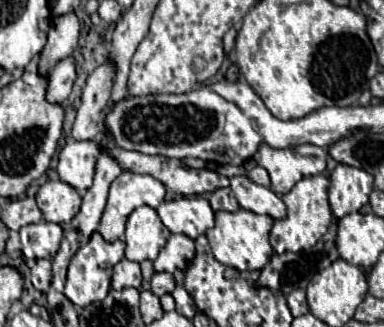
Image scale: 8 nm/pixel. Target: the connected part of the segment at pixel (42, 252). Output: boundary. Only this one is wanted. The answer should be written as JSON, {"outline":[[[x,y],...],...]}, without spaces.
{"outline":[[[40,221],[19,230],[22,253],[26,259],[52,259],[62,241],[62,227]]]}

